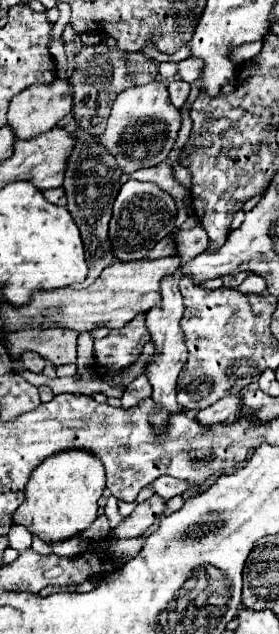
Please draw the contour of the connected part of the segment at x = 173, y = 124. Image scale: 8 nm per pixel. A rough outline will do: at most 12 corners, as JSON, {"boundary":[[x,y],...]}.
{"boundary":[[157,80],[121,92],[99,142],[131,174],[167,160],[181,114]]}

